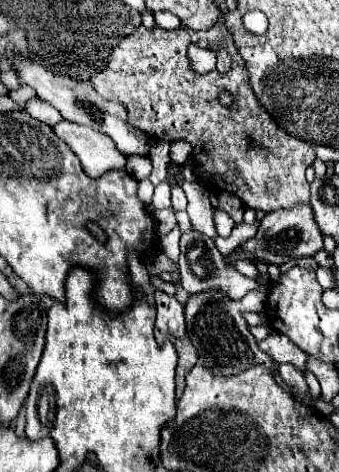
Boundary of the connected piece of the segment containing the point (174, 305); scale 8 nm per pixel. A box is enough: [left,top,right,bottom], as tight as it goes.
[154,291,186,341]

